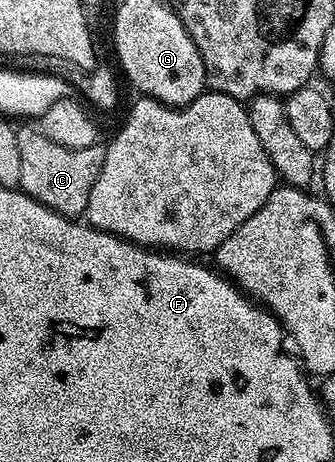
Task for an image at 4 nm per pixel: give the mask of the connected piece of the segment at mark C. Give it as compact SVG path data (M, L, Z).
M23 123L17 128L17 148L21 151L21 179L18 188L62 217L82 218L87 211L89 191L93 191L97 175L101 175L106 148L96 143L84 149L70 149L47 138L38 128L30 129L27 125L30 124Z

